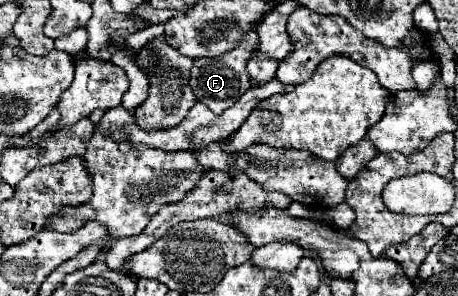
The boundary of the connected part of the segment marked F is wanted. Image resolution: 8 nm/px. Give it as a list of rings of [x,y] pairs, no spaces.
[[[253,25],[253,29],[243,37],[241,45],[237,45],[237,49],[231,49],[229,53],[225,53],[221,57],[195,59],[193,69],[189,73],[189,85],[191,85],[197,101],[207,105],[217,115],[221,115],[225,109],[229,109],[247,89],[253,87],[245,65],[255,49],[257,49],[257,25]]]

